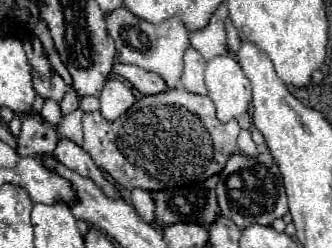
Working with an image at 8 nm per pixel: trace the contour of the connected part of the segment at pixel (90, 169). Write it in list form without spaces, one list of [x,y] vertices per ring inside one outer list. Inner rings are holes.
[[[60,137],[60,141],[58,141],[58,145],[56,145],[56,149],[54,149],[52,155],[54,155],[62,165],[66,165],[68,169],[80,173],[82,177],[92,179],[106,195],[110,195],[110,197],[114,197],[114,199],[120,197],[118,191],[114,189],[114,185],[112,185],[112,183],[104,177],[104,173],[94,165],[92,157],[90,157],[80,145],[76,145],[74,141],[70,141],[70,139],[66,139],[66,137]]]

